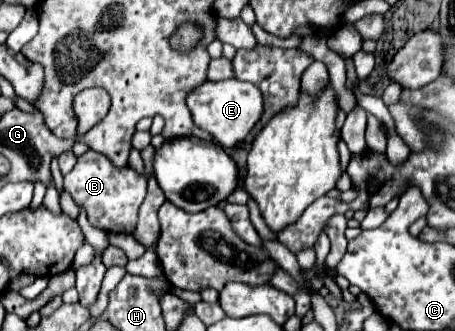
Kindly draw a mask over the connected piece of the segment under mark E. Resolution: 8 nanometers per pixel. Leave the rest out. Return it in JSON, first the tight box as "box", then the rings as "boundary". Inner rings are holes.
{"box":[187,79,263,149],"boundary":[[[225,79],[225,81],[203,81],[187,95],[187,107],[193,115],[197,127],[211,133],[213,141],[225,149],[233,149],[239,141],[247,137],[253,125],[259,121],[263,113],[263,97],[255,85],[239,81],[239,79]]]}

